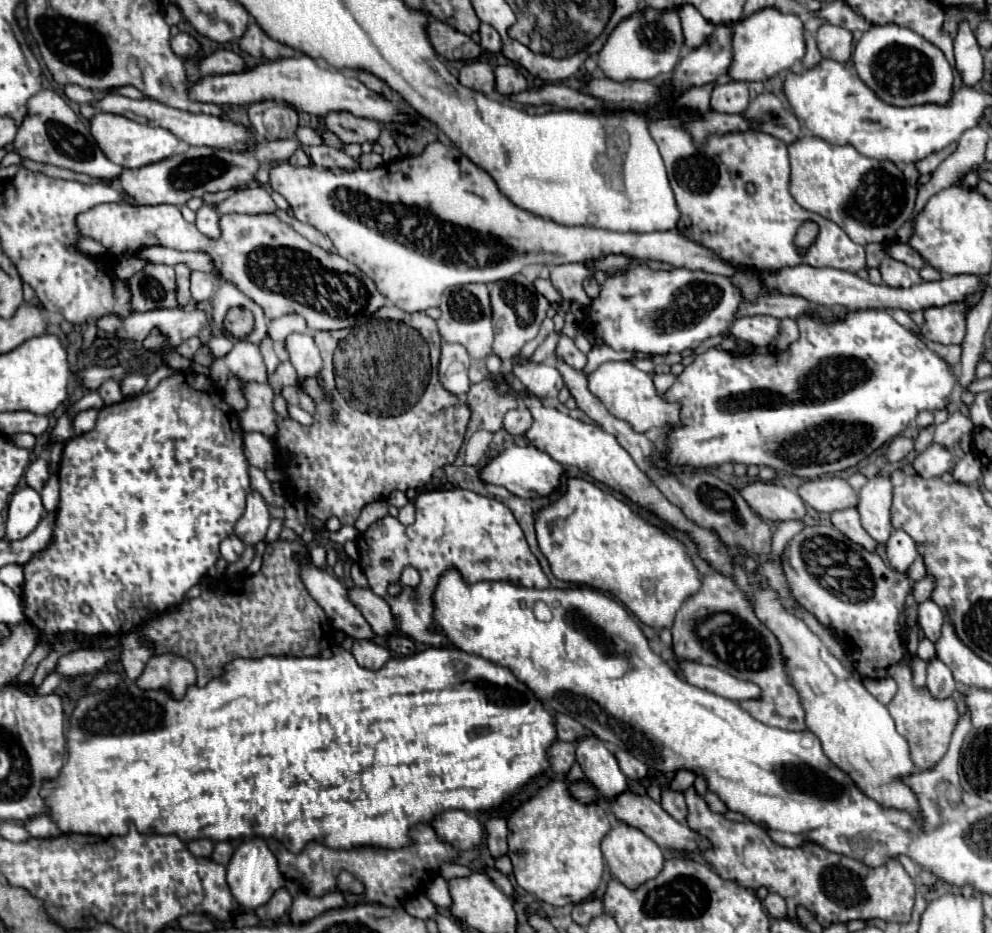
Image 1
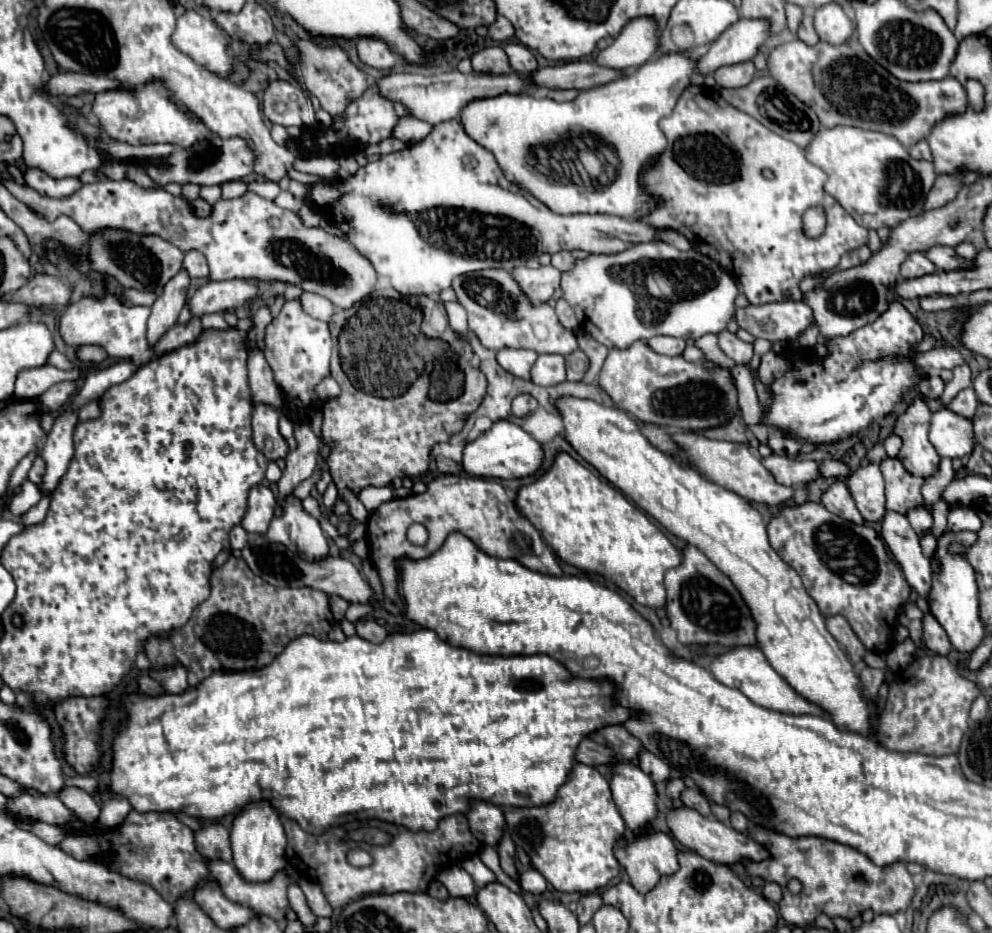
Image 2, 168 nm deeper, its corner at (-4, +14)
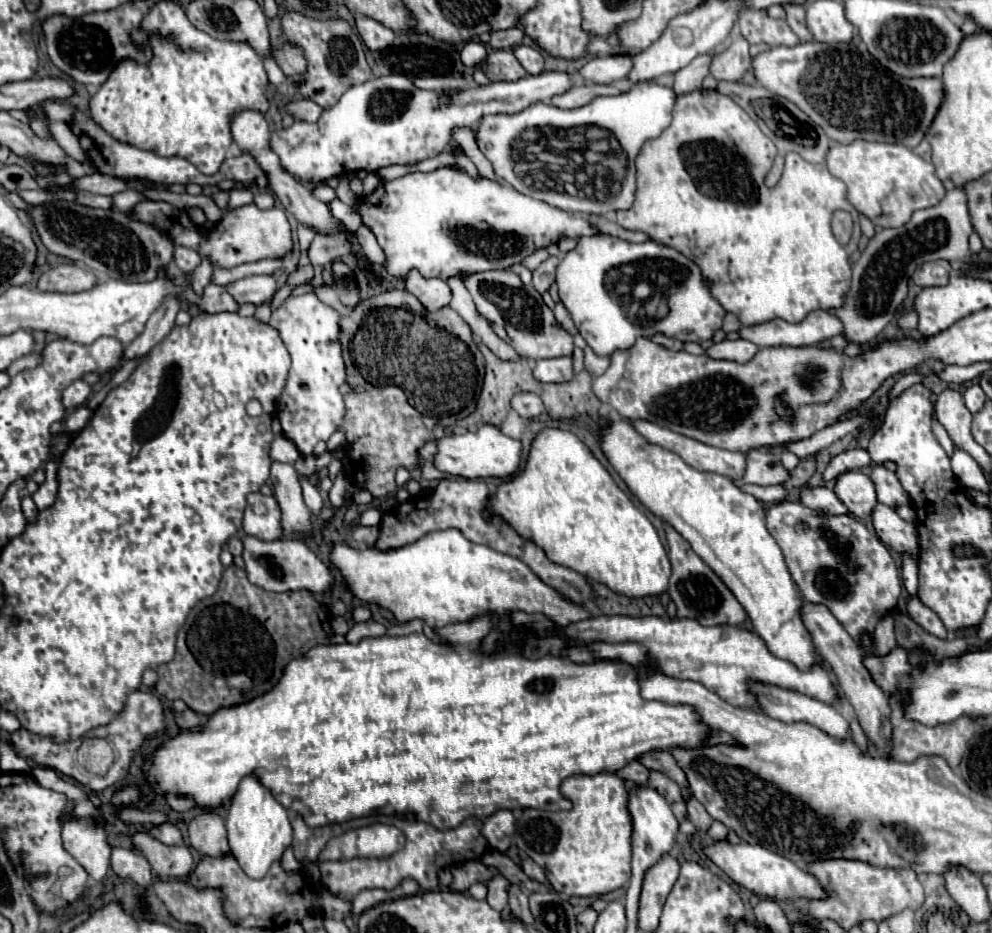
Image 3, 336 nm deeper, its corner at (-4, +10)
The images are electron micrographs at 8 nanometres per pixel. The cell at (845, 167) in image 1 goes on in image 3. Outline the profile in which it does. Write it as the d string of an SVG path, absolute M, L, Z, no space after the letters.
M863 142L833 144L827 152L827 168L847 184L849 202L877 226L903 226L911 214L939 204L945 196L943 182L935 176L935 166L903 144Z

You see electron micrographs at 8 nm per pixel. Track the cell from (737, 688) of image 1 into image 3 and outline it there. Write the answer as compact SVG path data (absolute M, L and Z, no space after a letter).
M759 682L751 684L751 690L757 694L761 712L769 714L771 718L777 718L781 722L807 722L807 724L823 730L831 738L837 738L837 740L849 738L849 722L833 706L827 706L827 704L823 704L819 700L813 700L805 694L799 694L799 692L791 692L791 690L783 690L783 688L767 686L767 684L759 684Z

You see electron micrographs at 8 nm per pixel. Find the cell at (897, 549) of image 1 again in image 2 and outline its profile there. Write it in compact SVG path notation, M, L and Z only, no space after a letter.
M887 512L883 518L881 536L887 542L889 550L893 552L895 560L899 562L909 586L917 592L917 596L929 602L931 596L929 560L921 554L919 536L911 528L907 516L897 512Z

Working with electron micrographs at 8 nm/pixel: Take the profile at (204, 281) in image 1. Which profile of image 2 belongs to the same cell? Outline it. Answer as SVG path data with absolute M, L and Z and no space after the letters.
M191 250L191 252L185 254L183 268L189 272L191 278L207 278L207 276L209 276L207 258L205 258L203 254L199 254L197 250Z

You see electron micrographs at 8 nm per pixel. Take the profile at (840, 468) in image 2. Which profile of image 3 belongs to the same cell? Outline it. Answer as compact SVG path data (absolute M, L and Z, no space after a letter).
M745 484L741 488L745 494L751 494L755 496L757 500L761 502L767 502L767 504L773 504L773 502L779 502L779 500L785 500L787 498L787 490L783 486L757 486L757 484Z

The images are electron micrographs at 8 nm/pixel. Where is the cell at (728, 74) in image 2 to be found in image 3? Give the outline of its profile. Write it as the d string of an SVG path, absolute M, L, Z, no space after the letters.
M737 36L725 50L713 54L711 76L715 80L741 80L741 76L751 68L749 44L743 36Z

